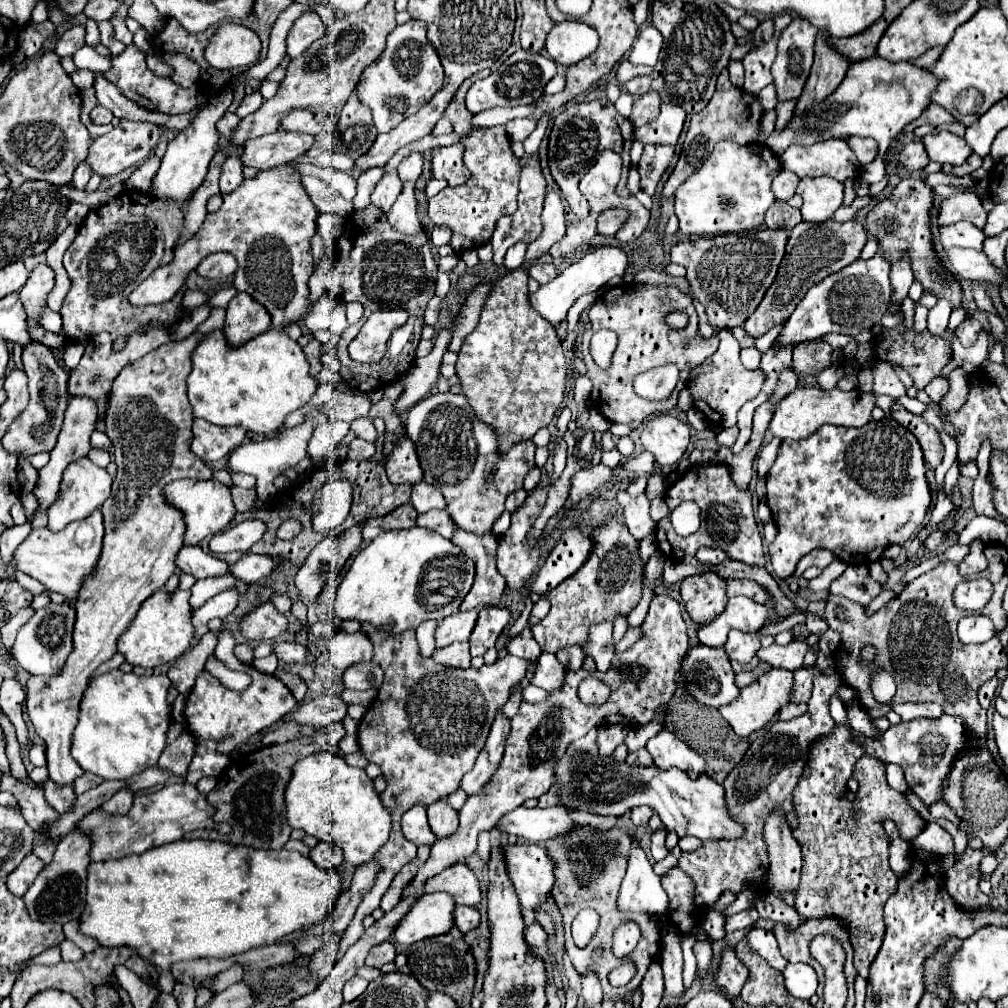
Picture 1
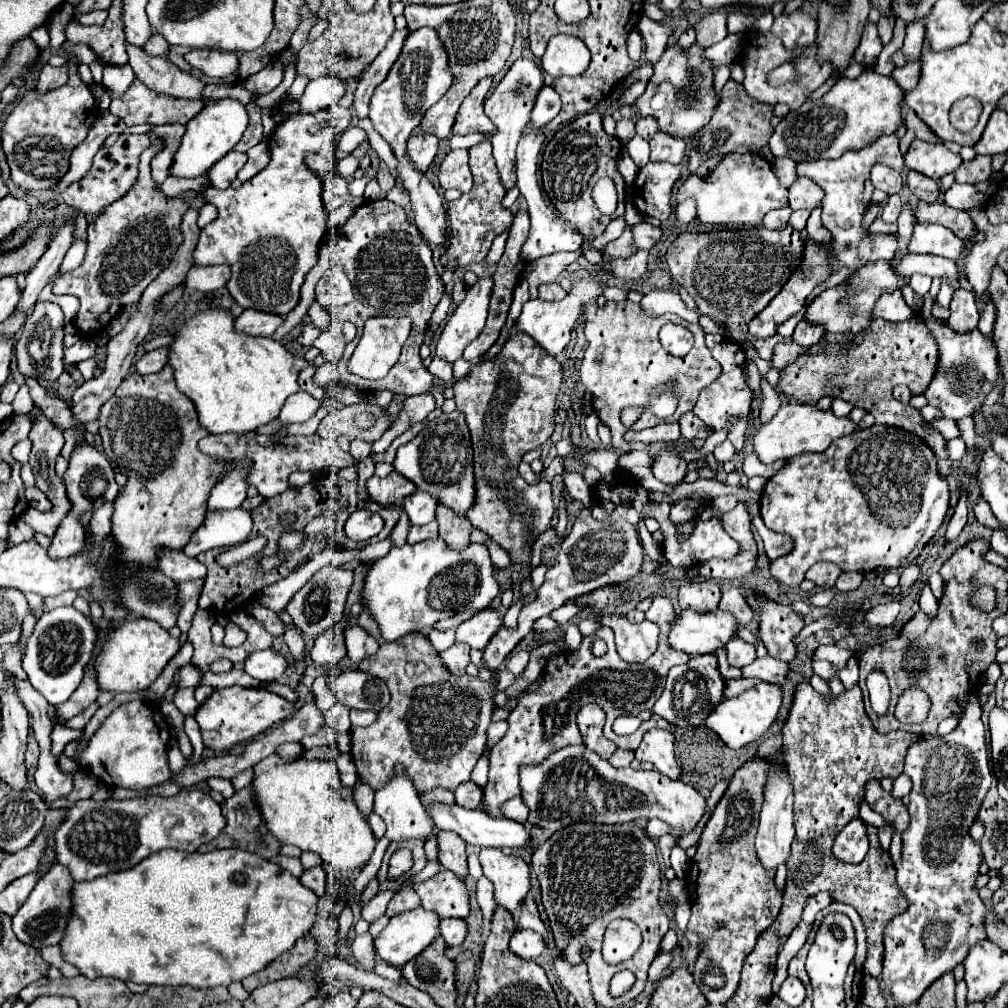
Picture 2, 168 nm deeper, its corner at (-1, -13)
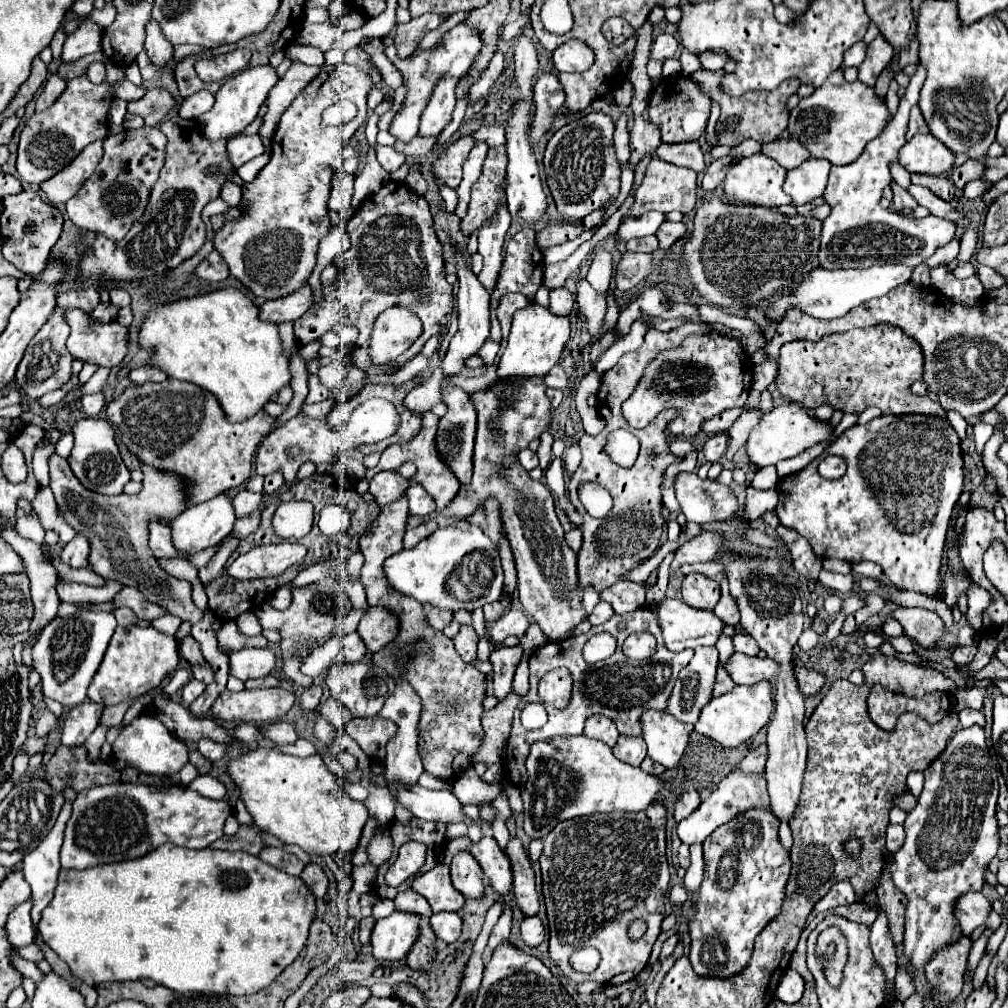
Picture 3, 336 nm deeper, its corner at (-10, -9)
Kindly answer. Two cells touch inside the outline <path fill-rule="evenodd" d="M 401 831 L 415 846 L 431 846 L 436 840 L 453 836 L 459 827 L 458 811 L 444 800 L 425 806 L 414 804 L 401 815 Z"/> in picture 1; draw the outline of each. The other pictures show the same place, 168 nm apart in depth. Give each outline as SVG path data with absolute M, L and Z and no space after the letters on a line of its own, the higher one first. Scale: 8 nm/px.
M438 800L426 806L429 827L437 840L453 836L459 827L458 811L454 810L444 800Z
M414 804L406 809L401 815L400 825L402 835L415 846L431 846L437 840L429 827L427 808L424 804Z

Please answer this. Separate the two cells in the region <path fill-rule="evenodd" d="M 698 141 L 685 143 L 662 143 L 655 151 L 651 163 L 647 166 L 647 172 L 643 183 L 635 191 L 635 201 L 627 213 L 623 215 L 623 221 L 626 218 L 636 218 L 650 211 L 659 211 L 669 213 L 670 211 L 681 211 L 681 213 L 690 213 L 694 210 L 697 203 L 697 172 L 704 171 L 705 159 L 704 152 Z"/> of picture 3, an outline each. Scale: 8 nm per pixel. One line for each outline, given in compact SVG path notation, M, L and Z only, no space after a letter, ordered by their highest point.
M698 141L685 143L662 143L654 153L666 163L683 166L696 172L704 171L704 152Z
M654 155L646 170L645 179L639 185L639 189L635 191L635 201L627 209L627 213L623 215L623 221L626 218L640 217L650 211L659 211L661 213L681 211L681 213L685 214L694 210L697 203L698 187L698 173L696 171L683 166L672 165L672 163L666 163Z

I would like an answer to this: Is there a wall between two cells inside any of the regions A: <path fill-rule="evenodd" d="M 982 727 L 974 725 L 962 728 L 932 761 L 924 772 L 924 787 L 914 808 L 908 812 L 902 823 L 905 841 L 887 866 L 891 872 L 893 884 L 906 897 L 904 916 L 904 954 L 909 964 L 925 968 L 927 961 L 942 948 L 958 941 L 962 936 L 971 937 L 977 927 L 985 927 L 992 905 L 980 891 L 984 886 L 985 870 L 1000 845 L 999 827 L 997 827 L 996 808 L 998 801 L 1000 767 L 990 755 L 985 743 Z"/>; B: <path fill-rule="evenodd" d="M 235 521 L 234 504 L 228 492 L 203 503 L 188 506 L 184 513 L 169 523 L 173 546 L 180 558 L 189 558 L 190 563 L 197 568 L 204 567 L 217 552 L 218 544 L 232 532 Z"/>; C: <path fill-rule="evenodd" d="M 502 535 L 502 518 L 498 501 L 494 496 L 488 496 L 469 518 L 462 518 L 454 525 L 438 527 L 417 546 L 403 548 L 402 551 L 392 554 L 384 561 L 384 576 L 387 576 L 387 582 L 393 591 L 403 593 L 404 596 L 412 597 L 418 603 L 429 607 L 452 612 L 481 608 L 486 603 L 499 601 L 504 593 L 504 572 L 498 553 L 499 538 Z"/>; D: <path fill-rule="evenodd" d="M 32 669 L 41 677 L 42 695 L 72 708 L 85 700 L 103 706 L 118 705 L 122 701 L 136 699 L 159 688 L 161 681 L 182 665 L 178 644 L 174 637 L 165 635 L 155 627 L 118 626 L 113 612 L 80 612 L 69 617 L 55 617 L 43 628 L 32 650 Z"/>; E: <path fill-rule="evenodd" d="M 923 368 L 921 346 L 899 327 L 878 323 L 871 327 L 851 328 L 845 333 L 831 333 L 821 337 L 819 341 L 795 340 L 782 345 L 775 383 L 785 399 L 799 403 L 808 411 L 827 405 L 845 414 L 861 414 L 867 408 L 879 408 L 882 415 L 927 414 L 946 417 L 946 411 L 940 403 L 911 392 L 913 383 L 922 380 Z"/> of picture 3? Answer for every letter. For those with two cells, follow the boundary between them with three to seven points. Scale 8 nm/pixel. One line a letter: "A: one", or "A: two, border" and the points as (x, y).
A: two, border (979, 892), (965, 892), (954, 902), (954, 919), (964, 935)
B: two, border (217, 546), (204, 548), (189, 558)
C: two, border (467, 519), (476, 524), (497, 546)
D: two, border (118, 626), (111, 635), (105, 652), (88, 685), (86, 693), (88, 699)
E: one

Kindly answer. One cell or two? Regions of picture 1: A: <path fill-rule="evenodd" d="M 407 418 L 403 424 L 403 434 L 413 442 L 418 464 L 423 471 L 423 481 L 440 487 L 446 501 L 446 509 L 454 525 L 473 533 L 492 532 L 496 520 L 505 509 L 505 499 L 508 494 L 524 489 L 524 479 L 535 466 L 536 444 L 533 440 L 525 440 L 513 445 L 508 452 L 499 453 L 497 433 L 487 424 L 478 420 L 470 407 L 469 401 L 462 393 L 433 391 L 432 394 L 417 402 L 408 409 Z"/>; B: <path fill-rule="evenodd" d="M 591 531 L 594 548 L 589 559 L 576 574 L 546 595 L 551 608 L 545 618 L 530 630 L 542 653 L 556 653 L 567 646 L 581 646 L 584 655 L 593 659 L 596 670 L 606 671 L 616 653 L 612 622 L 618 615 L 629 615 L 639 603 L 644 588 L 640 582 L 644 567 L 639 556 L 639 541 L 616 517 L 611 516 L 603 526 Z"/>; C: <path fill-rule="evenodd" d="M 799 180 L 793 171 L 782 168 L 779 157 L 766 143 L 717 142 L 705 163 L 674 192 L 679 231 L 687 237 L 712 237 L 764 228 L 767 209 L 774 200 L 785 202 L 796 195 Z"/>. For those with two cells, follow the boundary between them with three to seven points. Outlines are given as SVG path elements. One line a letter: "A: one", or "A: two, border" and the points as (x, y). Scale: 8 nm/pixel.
A: one
B: two, border (611, 623), (604, 621), (594, 623), (587, 630), (585, 640), (581, 646)
C: two, border (782, 168), (771, 181), (772, 193), (776, 199)

